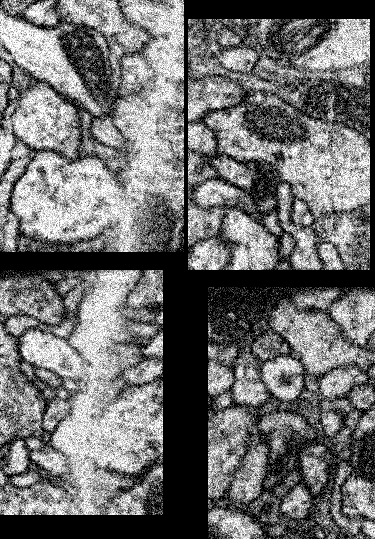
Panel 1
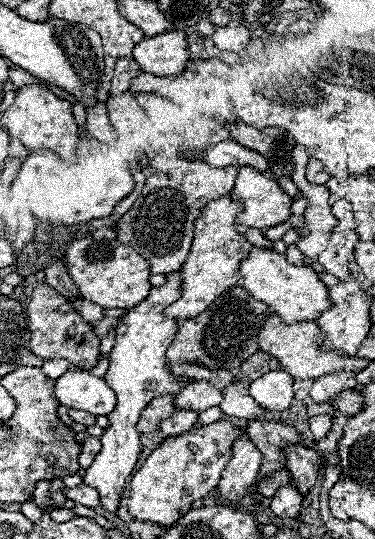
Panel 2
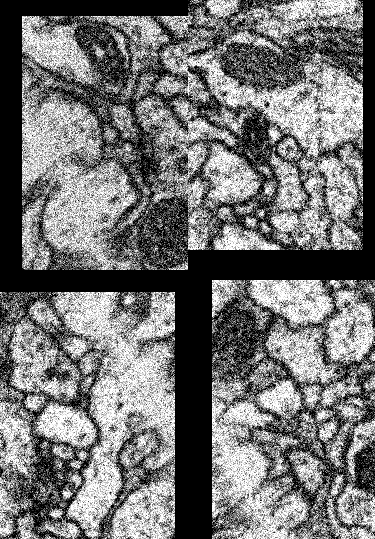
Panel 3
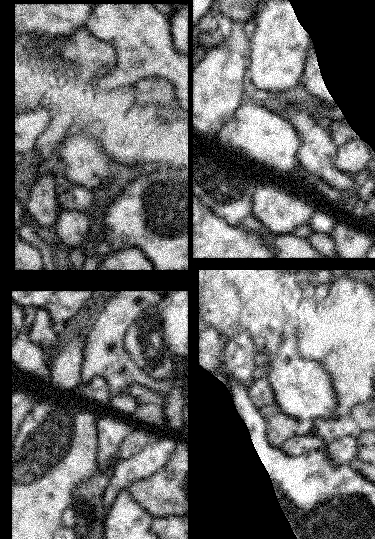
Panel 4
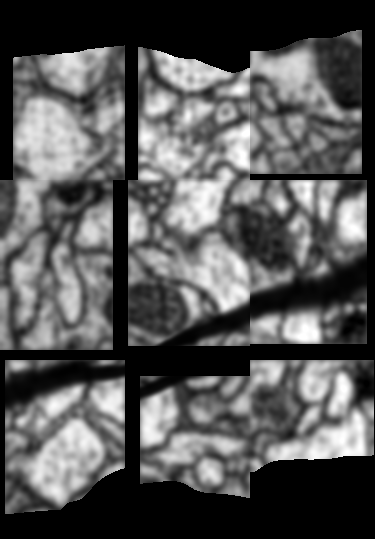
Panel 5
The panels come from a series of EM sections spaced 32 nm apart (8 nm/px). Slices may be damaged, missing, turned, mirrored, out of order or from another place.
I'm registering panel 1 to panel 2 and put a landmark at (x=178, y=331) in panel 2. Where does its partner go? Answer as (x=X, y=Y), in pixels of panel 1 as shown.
(x=143, y=275)

